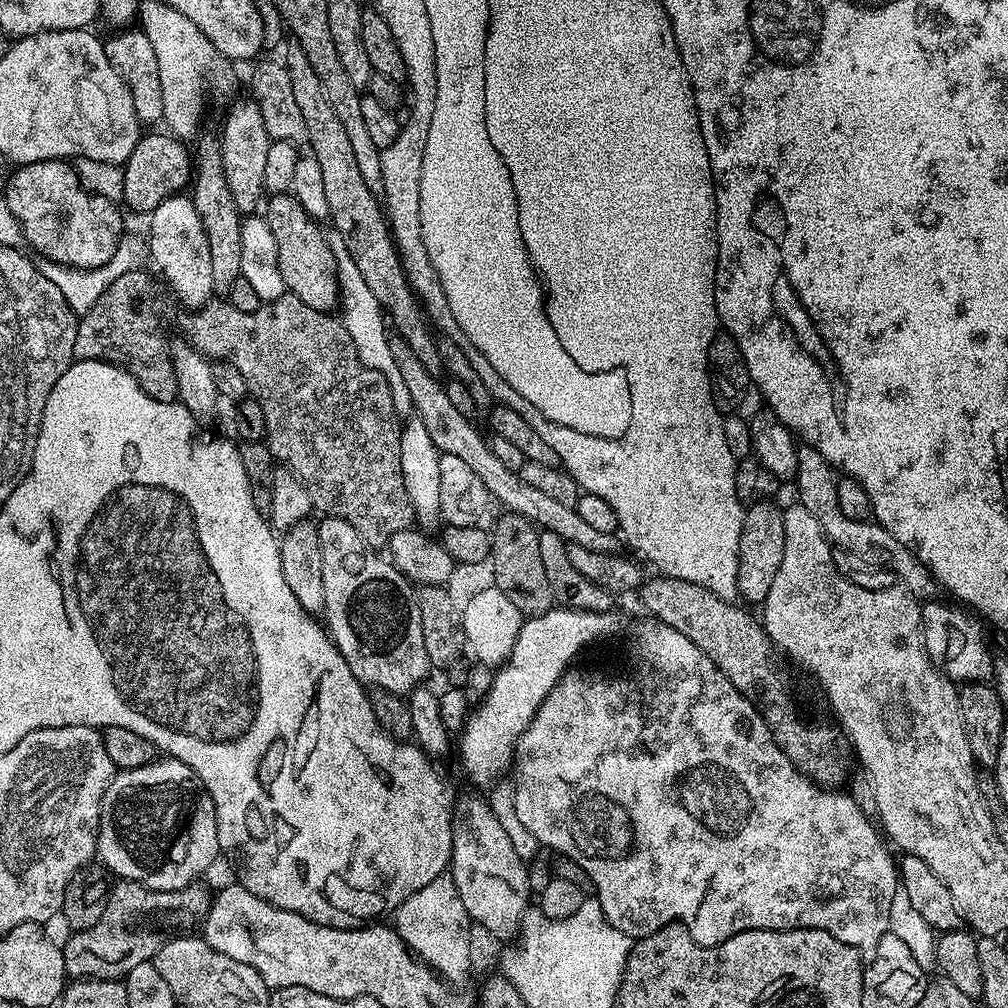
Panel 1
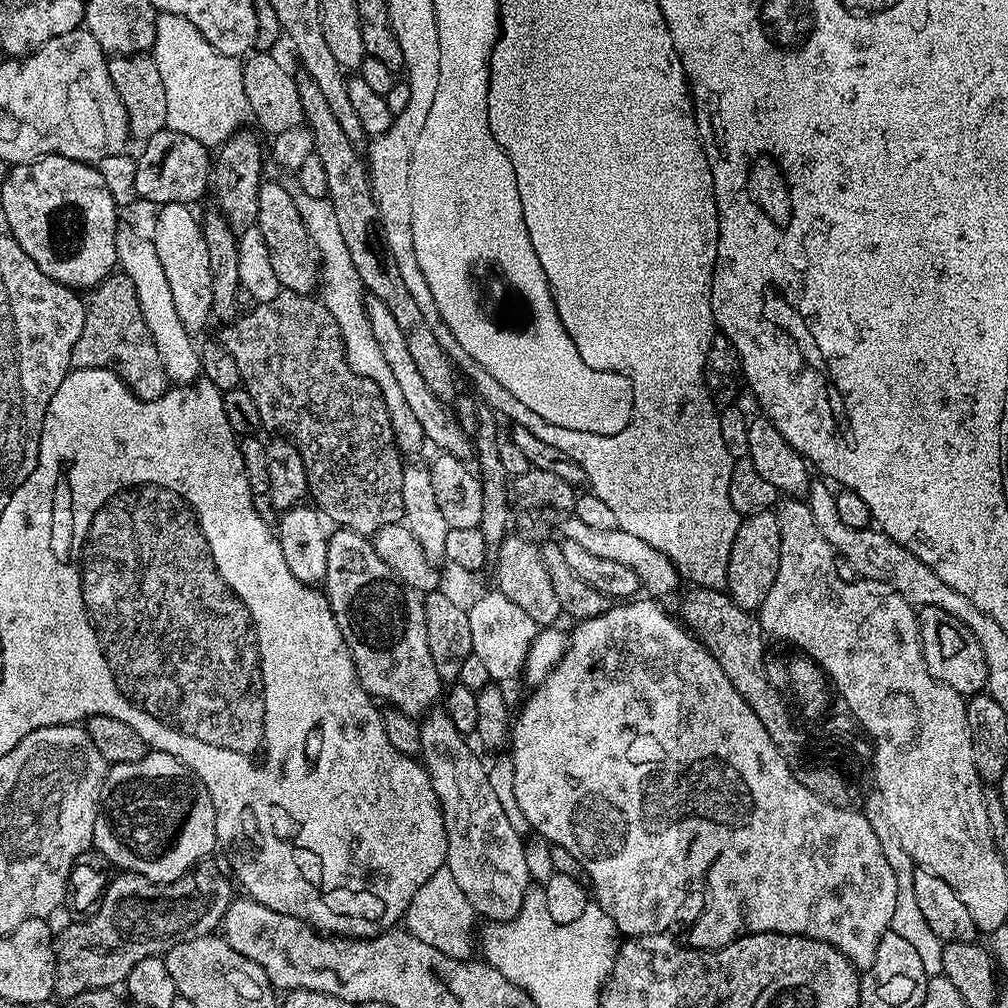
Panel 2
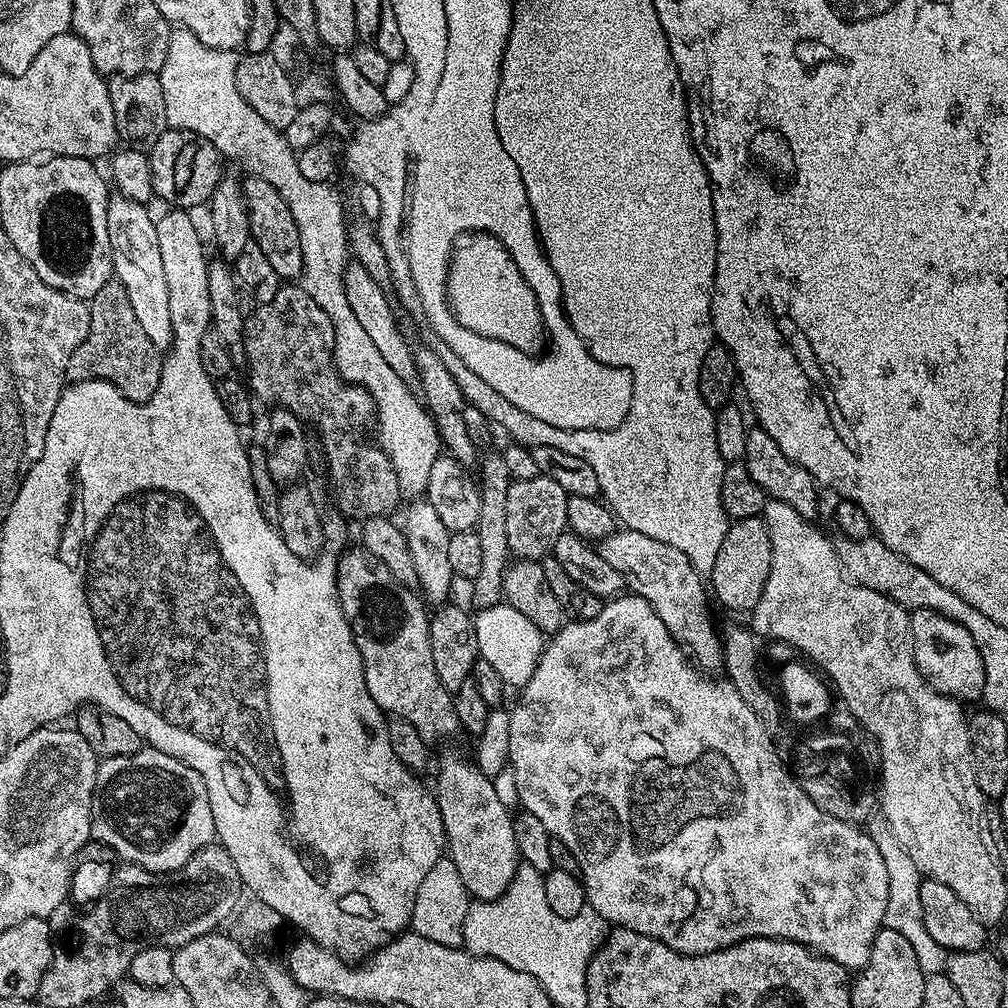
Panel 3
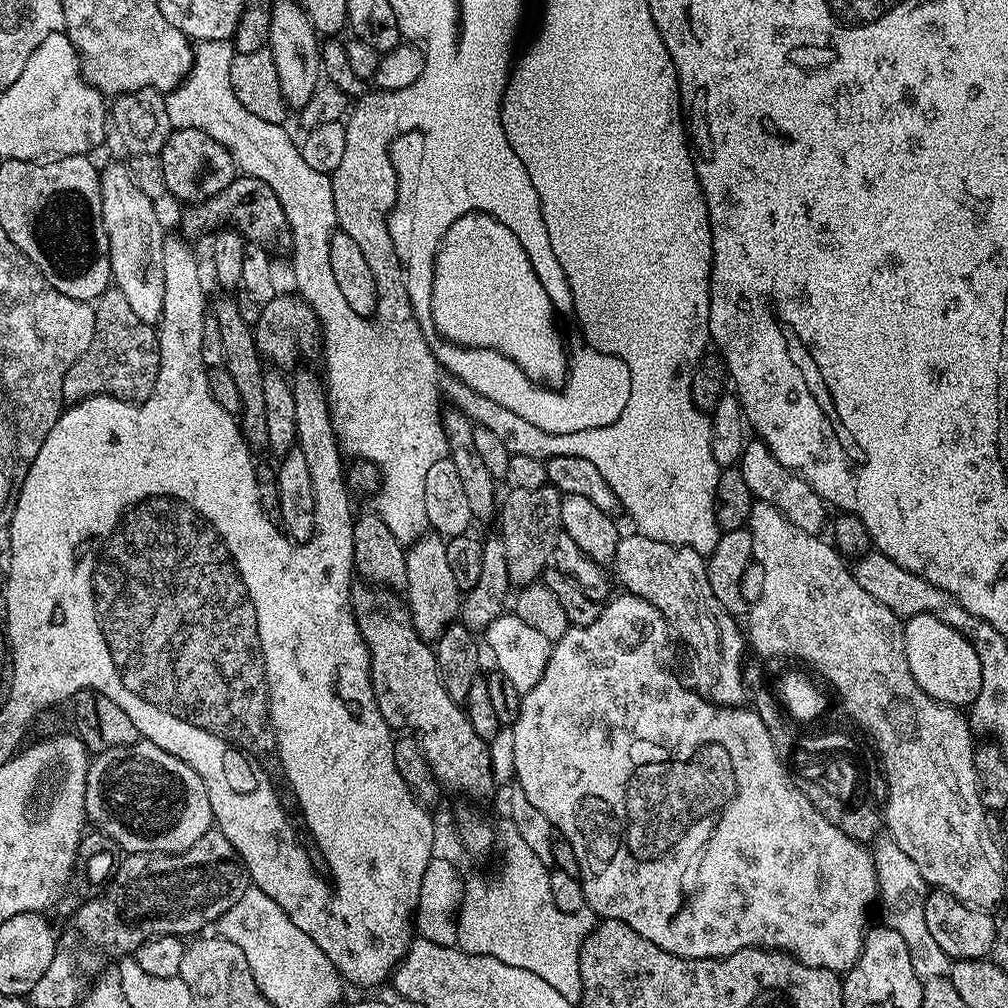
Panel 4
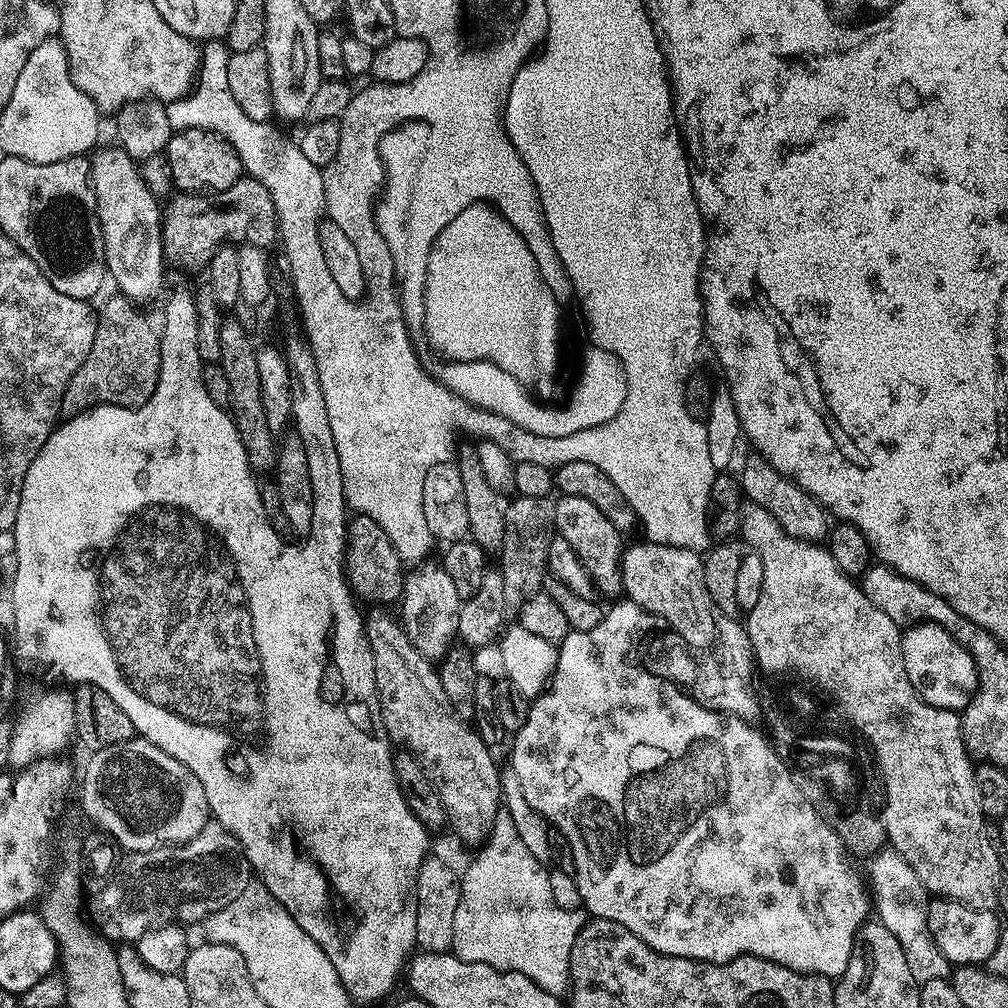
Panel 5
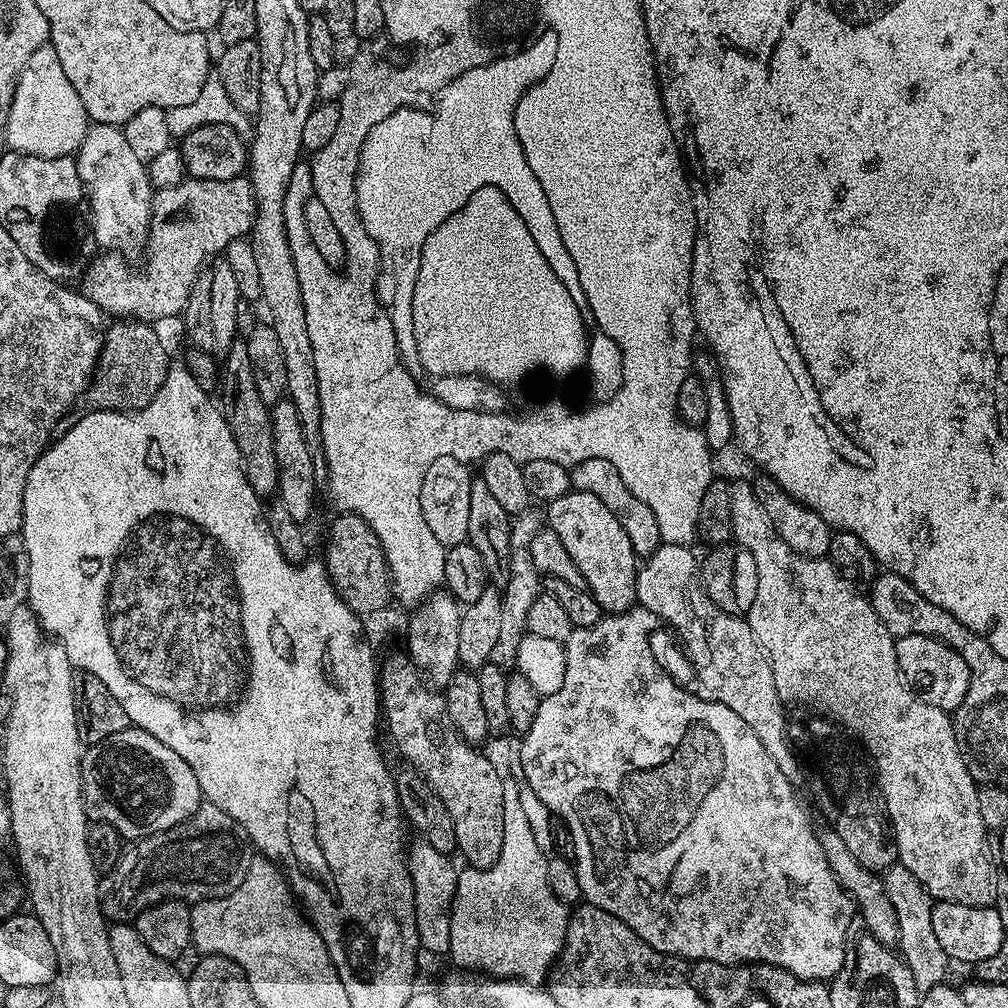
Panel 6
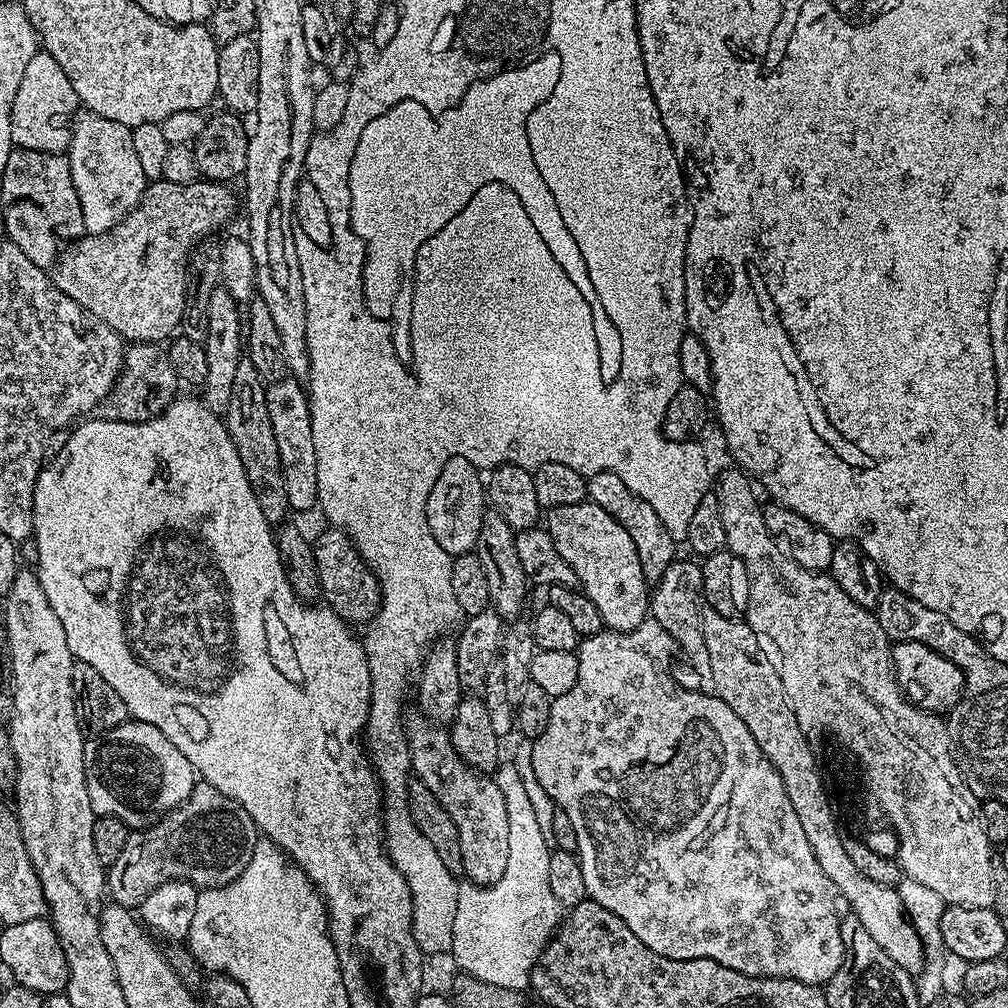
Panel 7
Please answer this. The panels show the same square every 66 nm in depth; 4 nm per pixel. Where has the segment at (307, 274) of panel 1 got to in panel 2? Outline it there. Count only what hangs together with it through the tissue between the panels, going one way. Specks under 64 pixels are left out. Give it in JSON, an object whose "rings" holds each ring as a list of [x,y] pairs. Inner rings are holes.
{"rings":[[[271,178],[265,179],[258,194],[256,224],[262,230],[262,238],[266,238],[266,246],[270,246],[270,262],[274,265],[274,274],[278,274],[281,289],[303,296],[315,293],[322,280],[322,268],[302,222],[302,214],[298,214],[295,195]]]}

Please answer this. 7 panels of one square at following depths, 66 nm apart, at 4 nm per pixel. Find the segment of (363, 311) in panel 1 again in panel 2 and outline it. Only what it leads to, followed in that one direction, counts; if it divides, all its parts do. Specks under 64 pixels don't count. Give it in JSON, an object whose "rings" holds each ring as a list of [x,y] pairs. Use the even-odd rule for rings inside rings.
{"rings":[[[297,191],[295,197],[298,214],[302,214],[302,222],[306,226],[308,237],[312,239],[313,249],[317,257],[322,258],[322,280],[323,288],[325,287],[322,299],[326,310],[330,310],[330,314],[334,314],[334,322],[338,322],[338,326],[342,330],[346,358],[355,372],[378,382],[378,390],[382,390],[382,394],[386,398],[386,406],[390,410],[396,445],[400,448],[401,453],[416,452],[420,447],[425,447],[424,431],[422,426],[418,426],[418,418],[414,418],[414,414],[410,414],[410,408],[404,406],[406,402],[402,402],[402,394],[398,394],[402,390],[398,390],[398,386],[394,386],[394,374],[390,371],[390,366],[386,366],[386,358],[382,358],[382,350],[378,350],[378,342],[374,342],[374,336],[366,336],[366,332],[360,332],[362,328],[356,324],[352,324],[352,328],[348,328],[346,320],[354,320],[354,318],[344,314],[346,312],[344,306],[354,300],[354,283],[352,282],[359,278],[358,275],[353,275],[352,271],[348,270],[349,261],[346,258],[336,260],[335,254],[328,252],[328,232],[330,236],[330,222],[334,221],[334,206],[326,198],[314,198],[302,191]]]}

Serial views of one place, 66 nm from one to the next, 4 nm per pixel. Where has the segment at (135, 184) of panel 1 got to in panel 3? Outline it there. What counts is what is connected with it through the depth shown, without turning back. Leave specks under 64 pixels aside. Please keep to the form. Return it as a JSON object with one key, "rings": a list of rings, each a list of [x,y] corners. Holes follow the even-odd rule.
{"rings":[[[168,129],[155,140],[148,153],[153,193],[170,203],[168,205],[182,210],[192,210],[202,203],[205,205],[224,175],[224,158],[213,143],[196,132]]]}

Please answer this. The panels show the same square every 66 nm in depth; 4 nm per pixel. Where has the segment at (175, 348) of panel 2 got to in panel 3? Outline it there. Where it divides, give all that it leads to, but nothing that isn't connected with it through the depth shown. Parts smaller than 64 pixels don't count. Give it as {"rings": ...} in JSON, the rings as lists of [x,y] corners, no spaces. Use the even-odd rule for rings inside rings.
{"rings":[[[116,194],[109,199],[106,214],[106,230],[110,230],[110,250],[112,251],[112,270],[115,279],[122,286],[126,286],[126,298],[130,302],[134,314],[142,330],[146,330],[146,338],[154,342],[154,346],[161,350],[172,347],[172,327],[170,326],[170,289],[166,286],[166,274],[162,270],[162,254],[158,251],[158,230],[154,216],[143,204],[126,198],[123,194]]]}

